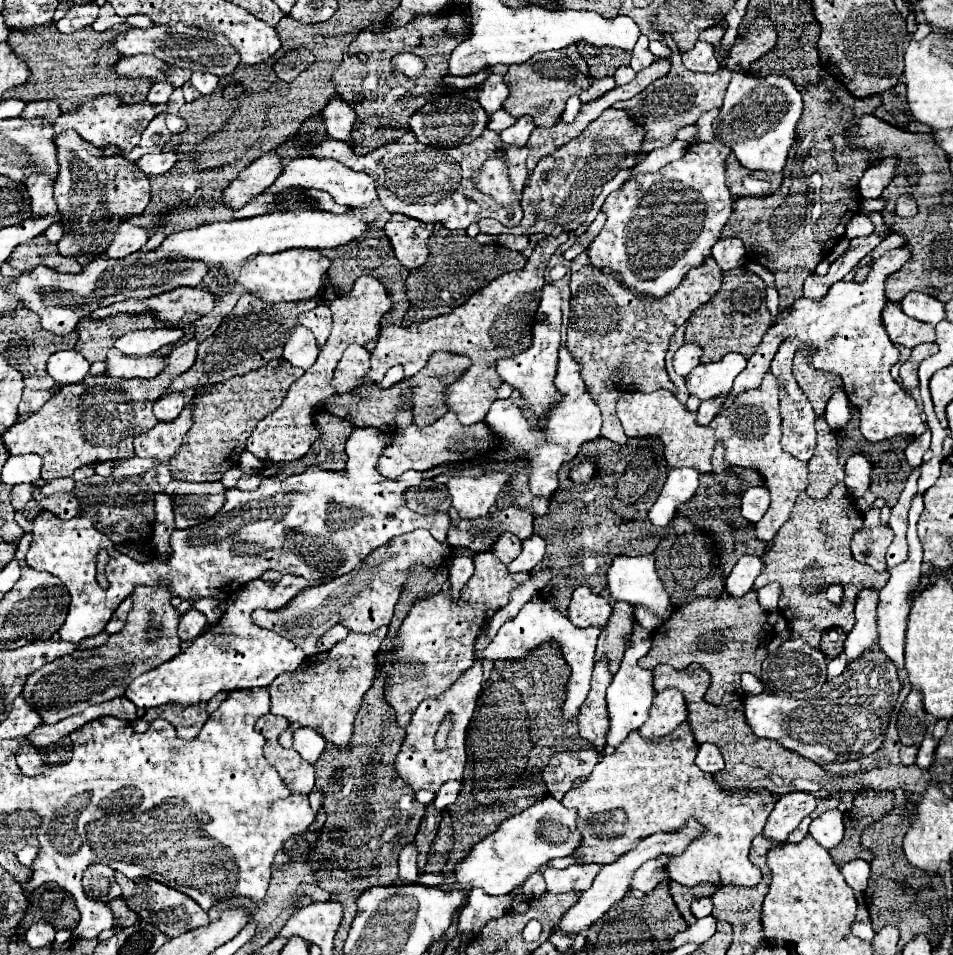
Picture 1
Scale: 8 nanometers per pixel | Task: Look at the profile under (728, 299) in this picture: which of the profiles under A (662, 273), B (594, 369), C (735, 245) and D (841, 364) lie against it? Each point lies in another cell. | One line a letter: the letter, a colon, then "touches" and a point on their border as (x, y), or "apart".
A: apart
B: touches (710, 299)
C: touches (733, 268)
D: touches (760, 339)

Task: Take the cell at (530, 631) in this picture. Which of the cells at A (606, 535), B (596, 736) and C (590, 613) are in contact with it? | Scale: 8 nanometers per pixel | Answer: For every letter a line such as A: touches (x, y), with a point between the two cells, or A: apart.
A: touches (552, 605)
B: touches (589, 688)
C: touches (580, 627)

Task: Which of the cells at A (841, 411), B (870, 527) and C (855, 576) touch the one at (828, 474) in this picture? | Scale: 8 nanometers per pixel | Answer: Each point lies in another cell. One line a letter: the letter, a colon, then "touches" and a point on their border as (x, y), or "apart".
A: touches (828, 423)
B: apart
C: touches (822, 497)

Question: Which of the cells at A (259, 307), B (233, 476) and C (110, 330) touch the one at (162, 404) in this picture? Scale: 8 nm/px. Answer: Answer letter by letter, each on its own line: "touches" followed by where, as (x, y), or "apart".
A: touches (176, 392)
B: apart
C: apart

